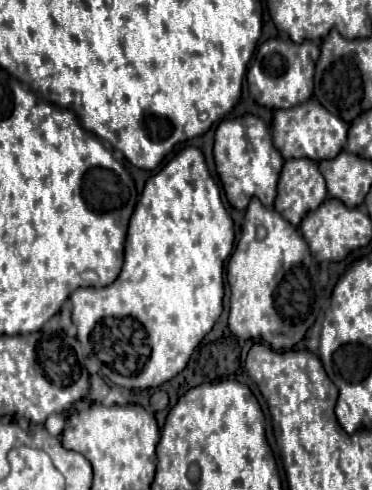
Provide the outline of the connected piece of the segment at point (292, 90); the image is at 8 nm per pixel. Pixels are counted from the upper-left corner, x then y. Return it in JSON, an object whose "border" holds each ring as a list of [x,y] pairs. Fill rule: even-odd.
{"border":[[[269,38],[255,50],[249,70],[247,70],[247,88],[251,98],[273,110],[277,108],[291,108],[299,102],[305,102],[313,94],[313,66],[315,58],[319,58],[319,42],[317,40],[303,40],[295,44],[291,40]]]}

